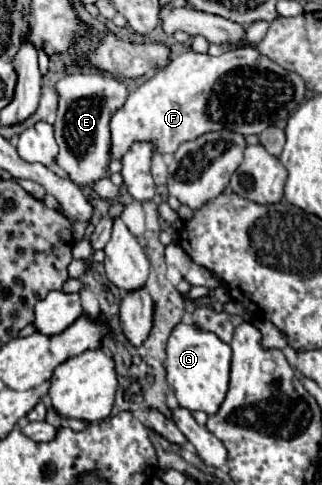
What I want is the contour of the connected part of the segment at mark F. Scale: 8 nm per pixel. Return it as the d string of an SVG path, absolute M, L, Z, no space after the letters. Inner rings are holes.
M235 49L219 57L199 55L185 51L169 61L167 67L157 71L145 83L141 83L111 117L111 157L121 159L133 143L151 143L159 155L173 155L183 141L193 141L209 131L229 129L243 135L261 133L263 129L287 121L289 115L301 105L305 97L305 83L297 73L285 71L275 61L259 55L255 49Z

